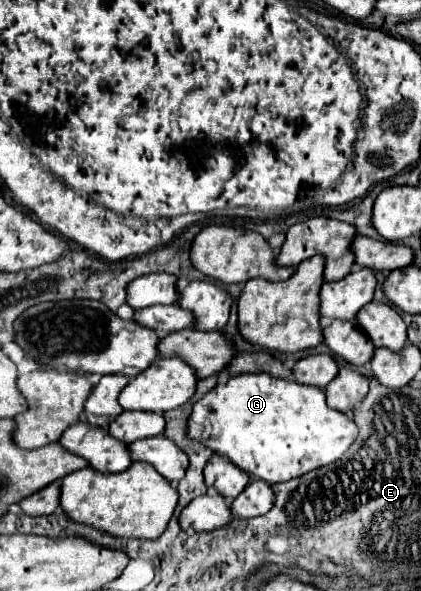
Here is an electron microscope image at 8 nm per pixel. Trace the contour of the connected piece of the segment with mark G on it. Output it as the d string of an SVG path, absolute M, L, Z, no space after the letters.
M239 374L229 378L225 384L217 384L193 406L193 412L187 420L189 438L203 442L203 446L209 446L213 452L225 456L249 476L255 476L269 484L287 482L291 478L303 476L313 468L339 460L355 440L355 432L357 428L351 416L327 406L323 388L303 386L295 380L273 378L269 374Z

